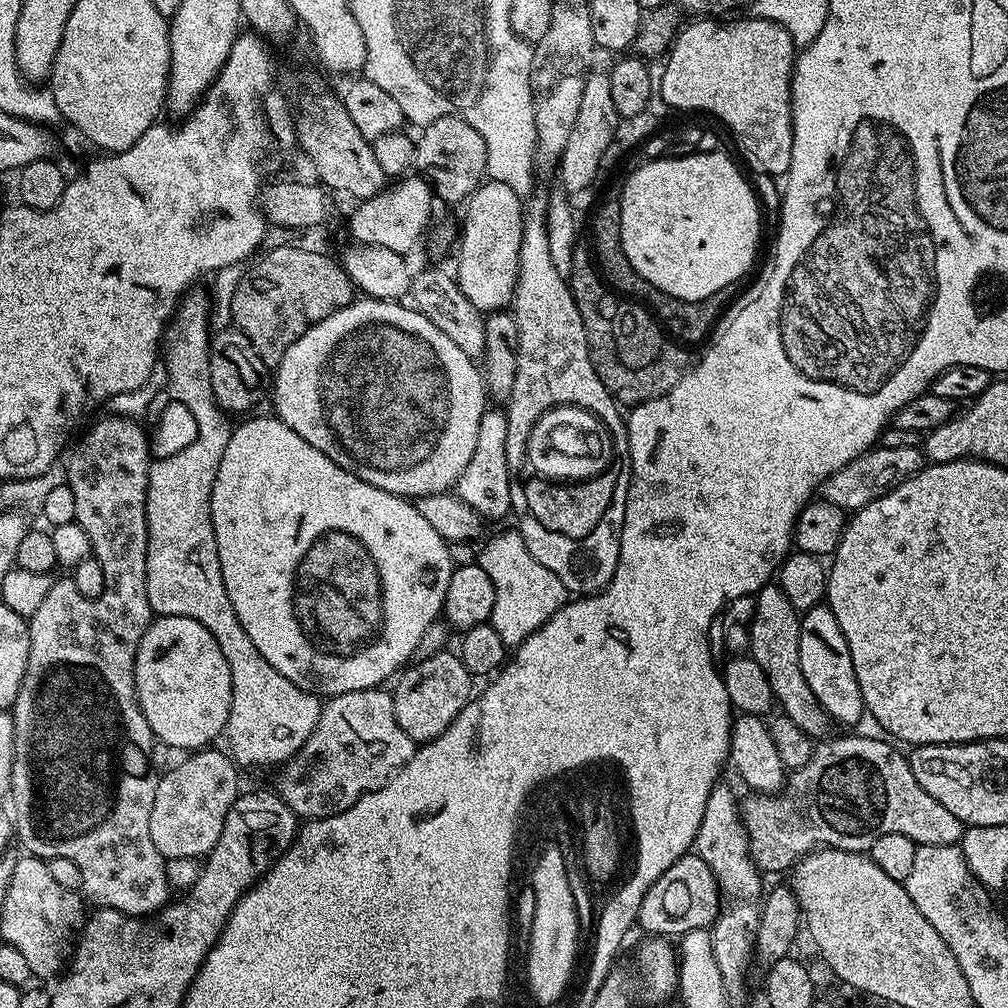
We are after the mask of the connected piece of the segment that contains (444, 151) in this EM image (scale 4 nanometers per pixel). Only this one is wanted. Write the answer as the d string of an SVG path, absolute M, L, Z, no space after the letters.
M443 116L434 122L423 125L424 132L415 137L416 158L414 168L429 181L437 201L463 205L468 197L486 180L486 142L470 122L461 116Z

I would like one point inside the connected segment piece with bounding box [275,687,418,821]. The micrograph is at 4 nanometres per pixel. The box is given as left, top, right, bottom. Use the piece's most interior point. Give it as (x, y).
(357, 747)

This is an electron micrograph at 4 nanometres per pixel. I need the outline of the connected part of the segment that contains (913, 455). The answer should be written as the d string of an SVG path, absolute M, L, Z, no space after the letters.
M873 446L867 452L863 452L857 460L850 461L846 466L842 466L842 470L838 470L824 479L822 498L826 502L834 502L834 506L854 513L862 506L882 498L882 494L894 490L899 484L909 480L913 474L925 467L925 464L926 460L920 448Z

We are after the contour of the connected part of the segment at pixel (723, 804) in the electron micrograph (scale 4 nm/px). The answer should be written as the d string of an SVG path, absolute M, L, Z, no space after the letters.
M724 782L717 783L706 802L694 845L695 855L700 856L706 866L710 866L720 887L720 916L713 922L710 931L714 942L714 958L718 961L718 970L722 970L728 996L733 1002L740 1002L744 996L744 971L748 963L754 960L762 911L762 873L748 853L748 835L744 823L740 821L740 806L738 796L736 800L735 794Z

